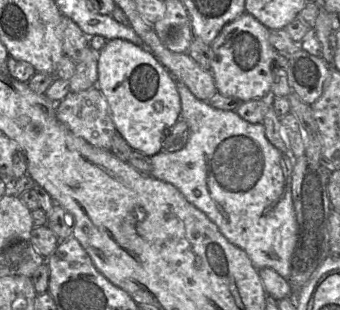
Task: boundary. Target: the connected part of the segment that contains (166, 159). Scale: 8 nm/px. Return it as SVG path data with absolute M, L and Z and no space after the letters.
M176 81L176 86L181 101L180 118L188 124L189 139L179 151L160 151L150 156L150 175L177 188L189 203L217 225L228 241L245 251L256 269L271 268L288 280L297 242L297 221L292 200L294 158L269 142L262 123L250 123L235 111L213 108L207 101L197 99L179 81Z

